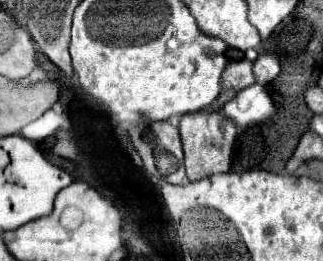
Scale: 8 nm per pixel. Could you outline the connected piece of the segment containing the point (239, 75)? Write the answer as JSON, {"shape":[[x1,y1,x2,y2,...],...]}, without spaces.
{"shape":[[240,59,240,61,230,61,226,65,222,75,222,91,228,91,228,89,242,91,242,87,248,87,252,83,254,83,252,61]]}

